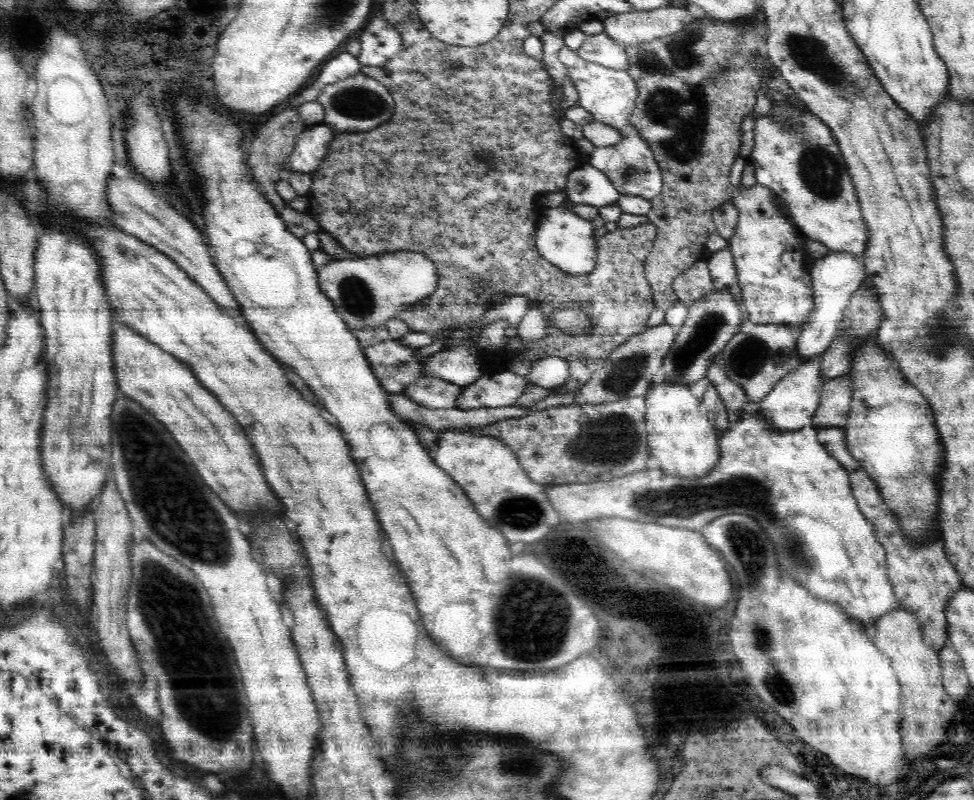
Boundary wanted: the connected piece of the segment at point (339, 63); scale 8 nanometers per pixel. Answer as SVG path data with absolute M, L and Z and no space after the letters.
M342 52L338 54L336 58L332 58L320 72L320 76L316 78L316 82L304 90L300 96L291 97L288 102L289 107L299 107L301 104L317 102L318 98L321 96L322 90L328 86L328 84L336 84L340 80L346 80L354 74L361 72L360 61L352 56L349 52Z

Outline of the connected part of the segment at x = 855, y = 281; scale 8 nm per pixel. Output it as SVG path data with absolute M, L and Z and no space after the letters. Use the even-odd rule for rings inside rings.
M830 251L824 257L813 259L809 267L811 288L814 294L814 307L810 316L801 326L800 335L796 338L796 353L801 356L802 362L818 359L836 338L842 328L844 312L850 305L854 292L863 287L867 278L865 258L852 255L848 252Z

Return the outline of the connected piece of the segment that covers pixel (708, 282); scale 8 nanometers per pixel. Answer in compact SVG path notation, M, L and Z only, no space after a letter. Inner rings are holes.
M706 259L696 261L674 279L673 288L678 301L690 309L714 289Z

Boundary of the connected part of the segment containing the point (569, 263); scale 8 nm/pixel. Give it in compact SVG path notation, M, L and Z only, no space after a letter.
M566 201L558 207L542 211L536 228L535 243L542 258L560 270L574 275L586 275L595 267L597 240L593 236L596 228L591 220L576 216L569 209L572 205L572 202Z

